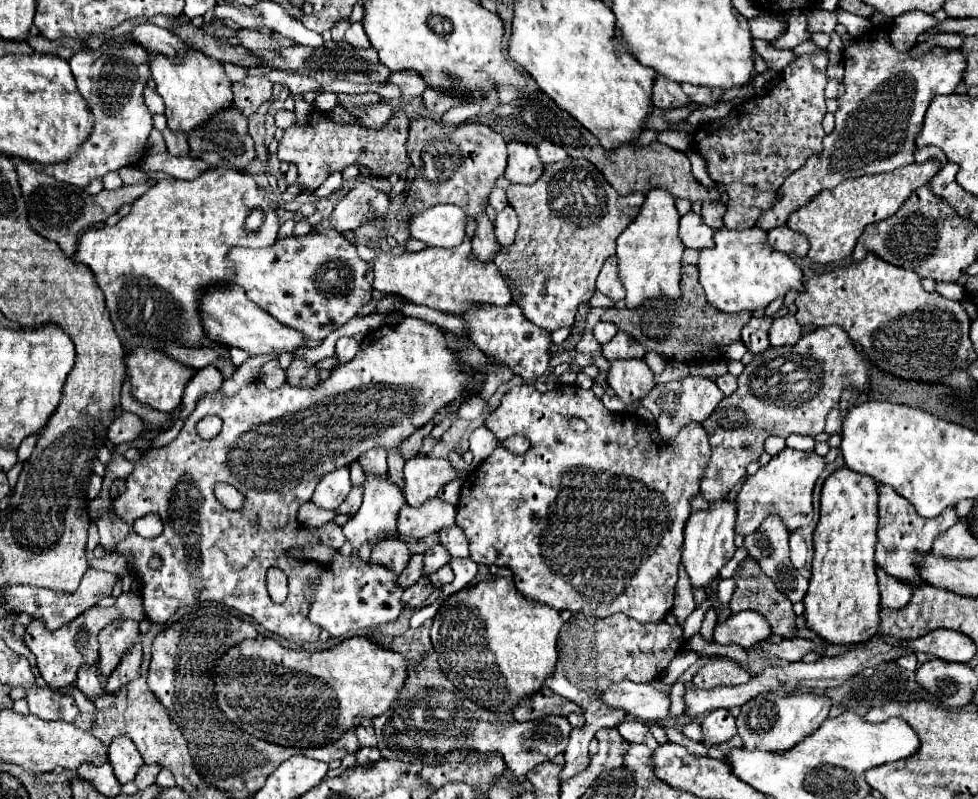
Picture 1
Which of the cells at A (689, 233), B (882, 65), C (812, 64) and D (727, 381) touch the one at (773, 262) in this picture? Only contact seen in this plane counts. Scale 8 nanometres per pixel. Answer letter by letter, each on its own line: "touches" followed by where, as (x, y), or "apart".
A: touches (713, 242)
B: touches (762, 228)
C: touches (739, 229)
D: apart

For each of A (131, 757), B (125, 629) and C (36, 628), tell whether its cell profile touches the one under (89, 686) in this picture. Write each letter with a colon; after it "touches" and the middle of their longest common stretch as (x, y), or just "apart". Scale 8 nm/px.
A: apart
B: touches (96, 672)
C: touches (80, 670)

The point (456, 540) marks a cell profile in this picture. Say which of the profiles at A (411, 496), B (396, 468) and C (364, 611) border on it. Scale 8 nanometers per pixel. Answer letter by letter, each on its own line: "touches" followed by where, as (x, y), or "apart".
A: apart
B: apart
C: apart

